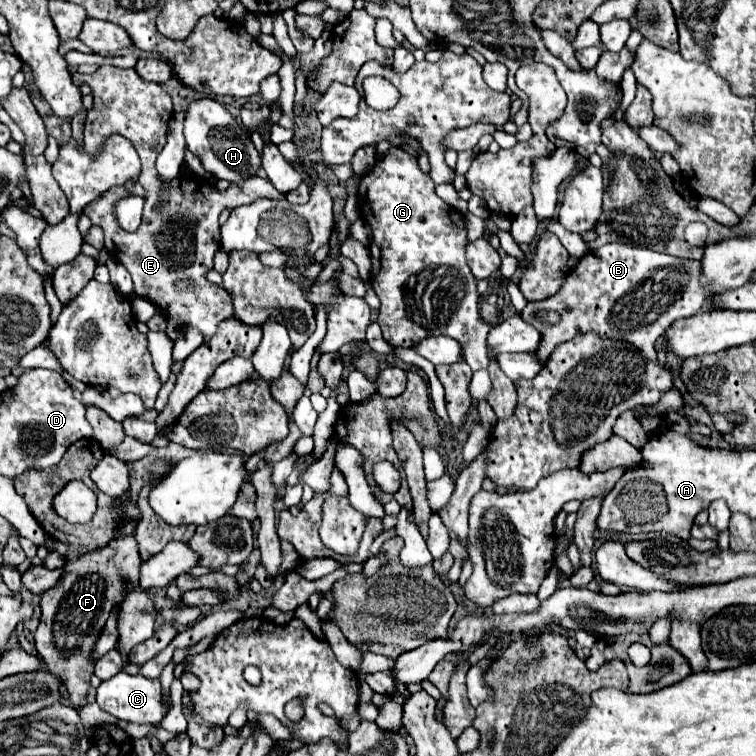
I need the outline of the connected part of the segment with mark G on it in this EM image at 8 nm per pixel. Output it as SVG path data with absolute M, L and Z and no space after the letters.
M392 147L384 153L384 157L368 171L358 189L358 201L362 207L362 217L370 223L372 243L370 243L370 283L380 299L380 317L378 325L382 329L384 339L392 347L414 347L426 337L448 335L462 343L464 359L472 367L472 371L480 371L488 367L486 353L486 337L490 327L480 321L478 313L478 293L476 279L466 265L466 223L464 215L446 205L436 193L430 175L424 175L418 167L416 157L406 153L400 147Z

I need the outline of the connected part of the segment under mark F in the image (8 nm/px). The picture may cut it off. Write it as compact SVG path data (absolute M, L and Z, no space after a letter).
M134 535L114 539L108 547L66 563L64 579L52 587L52 591L42 593L42 619L34 633L34 645L38 655L46 661L48 671L66 685L68 699L74 707L86 705L90 677L94 673L92 653L96 639L100 637L112 607L124 601L130 587L138 585L140 563Z

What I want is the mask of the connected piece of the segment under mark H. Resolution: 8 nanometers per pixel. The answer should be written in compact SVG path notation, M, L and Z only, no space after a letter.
M204 97L190 103L186 119L184 119L184 137L186 137L188 149L202 159L204 169L218 179L242 181L250 175L256 175L256 171L262 165L262 159L254 143L250 141L248 133L240 131L230 111L214 99Z

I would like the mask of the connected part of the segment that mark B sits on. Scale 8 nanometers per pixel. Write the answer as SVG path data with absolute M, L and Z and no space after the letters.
M614 241L614 243L602 245L600 249L588 251L578 261L578 265L568 273L568 279L566 279L564 287L560 289L560 295L554 295L552 299L538 301L538 303L528 303L520 315L528 323L532 323L536 319L538 311L560 311L560 315L562 315L560 323L556 323L556 325L536 319L536 325L540 325L540 333L544 333L544 343L540 343L540 347L536 351L540 355L540 359L548 359L558 343L568 341L576 335L582 335L584 331L596 331L602 337L624 339L624 341L636 345L644 353L646 359L656 361L656 351L654 351L656 339L676 319L696 315L700 311L700 307L704 305L704 301L708 299L708 295L704 295L698 279L700 279L700 261L676 259L676 257L656 253L656 251L650 251L644 247L630 247L630 245Z

